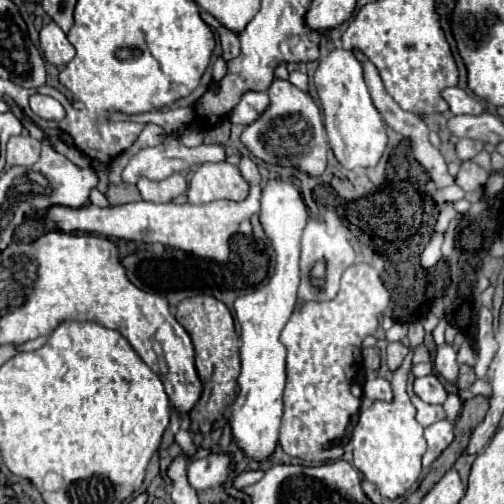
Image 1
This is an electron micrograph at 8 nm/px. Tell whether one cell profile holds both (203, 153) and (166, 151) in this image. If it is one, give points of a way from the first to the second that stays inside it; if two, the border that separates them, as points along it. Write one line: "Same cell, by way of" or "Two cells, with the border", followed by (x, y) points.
Same cell, by way of (185, 154)

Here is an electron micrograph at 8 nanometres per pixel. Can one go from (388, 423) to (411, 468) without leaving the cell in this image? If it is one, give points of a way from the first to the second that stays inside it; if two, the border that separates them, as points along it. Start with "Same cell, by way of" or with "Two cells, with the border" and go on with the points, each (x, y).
Same cell, by way of (389, 452)

